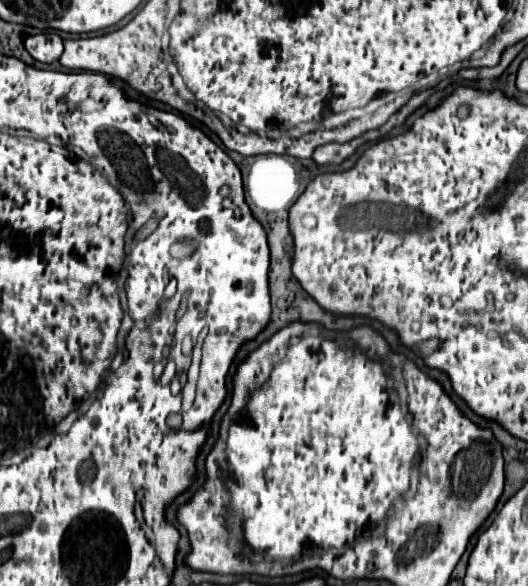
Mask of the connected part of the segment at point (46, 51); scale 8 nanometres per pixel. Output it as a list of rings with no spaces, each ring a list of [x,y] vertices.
[[[47,32],[47,34],[35,34],[35,36],[29,36],[25,40],[25,48],[27,52],[39,60],[39,62],[55,62],[59,60],[61,52],[63,52],[63,40],[59,34],[55,32]]]

